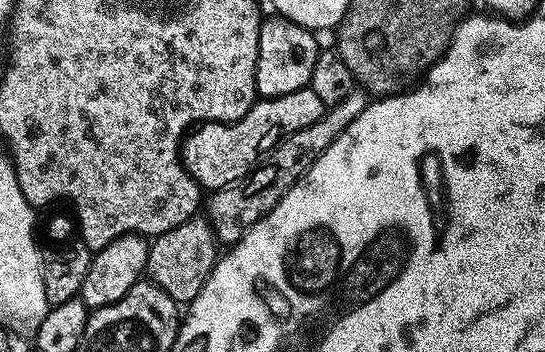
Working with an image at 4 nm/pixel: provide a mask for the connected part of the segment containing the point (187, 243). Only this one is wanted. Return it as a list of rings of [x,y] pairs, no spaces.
[[[208,218],[192,219],[187,225],[158,236],[151,244],[146,276],[150,282],[163,289],[178,305],[193,303],[206,280],[217,266],[221,249]]]

